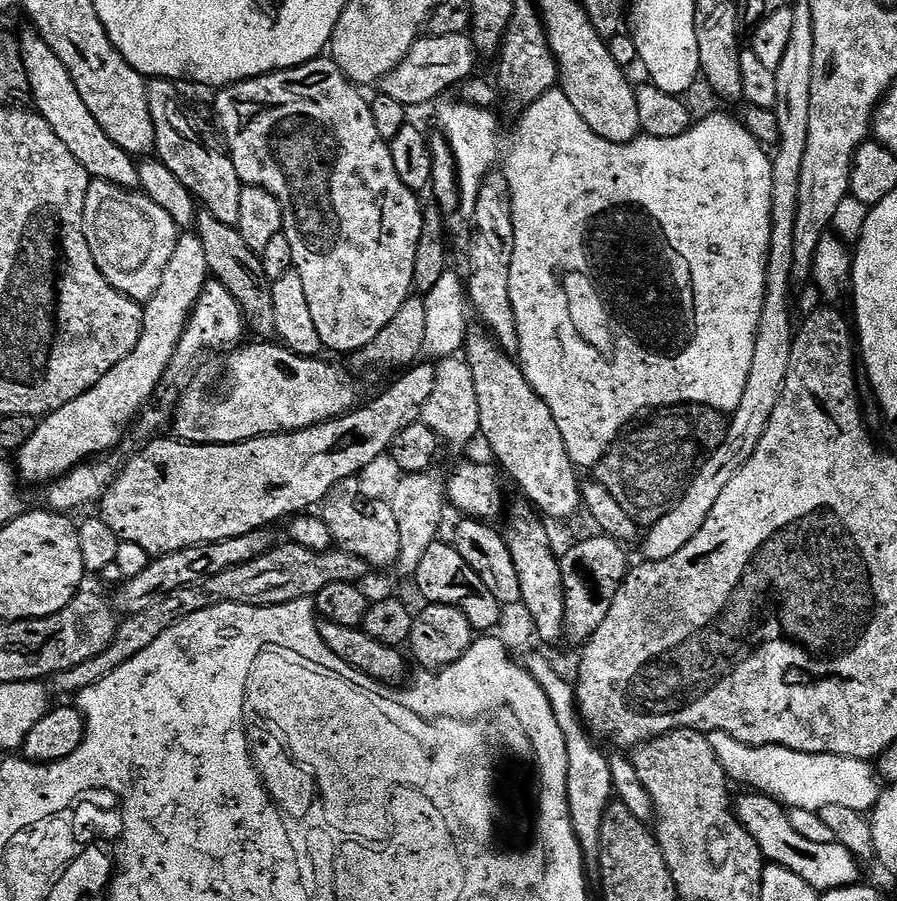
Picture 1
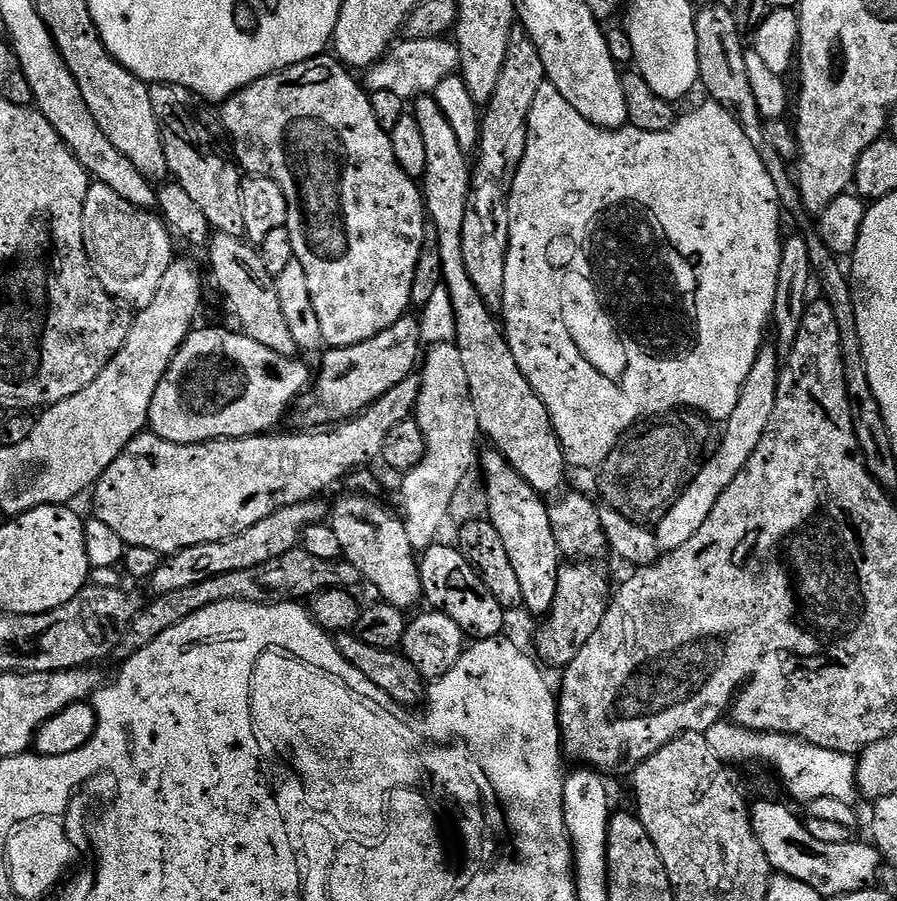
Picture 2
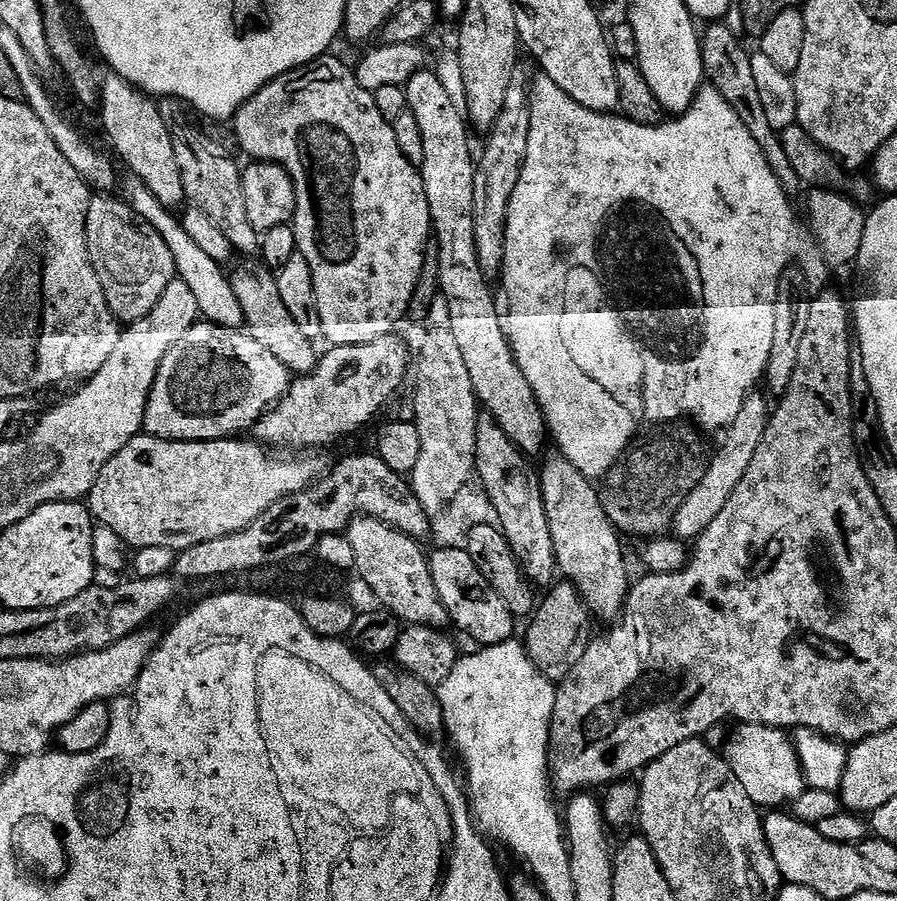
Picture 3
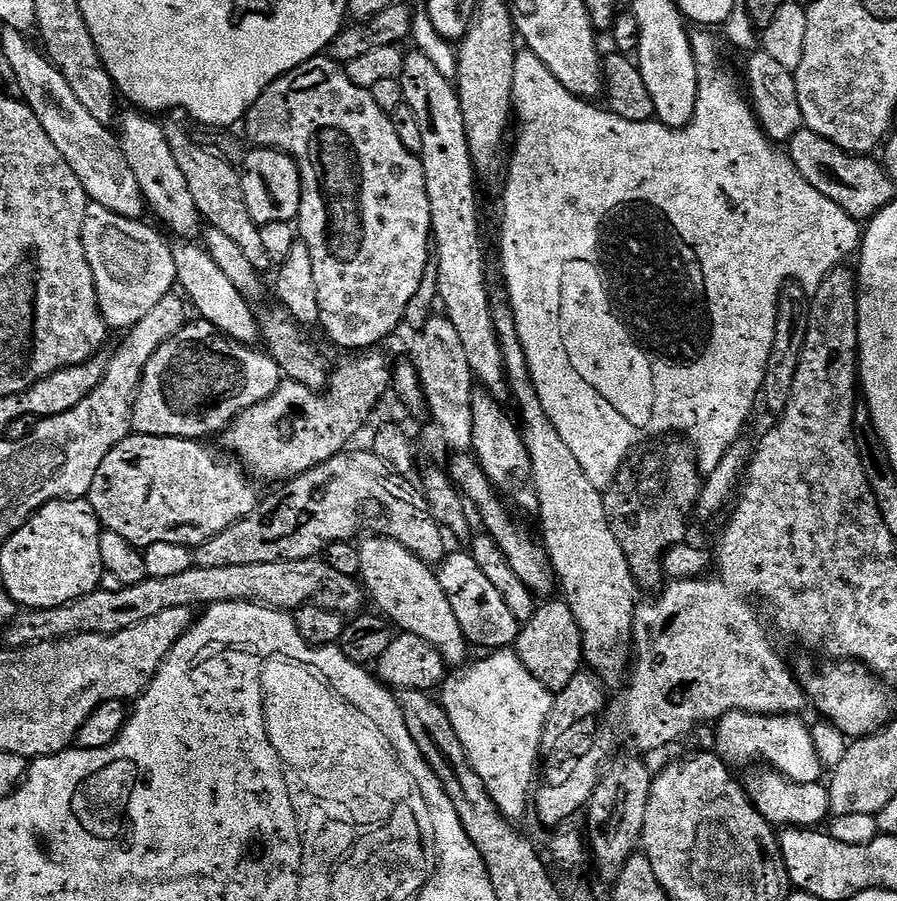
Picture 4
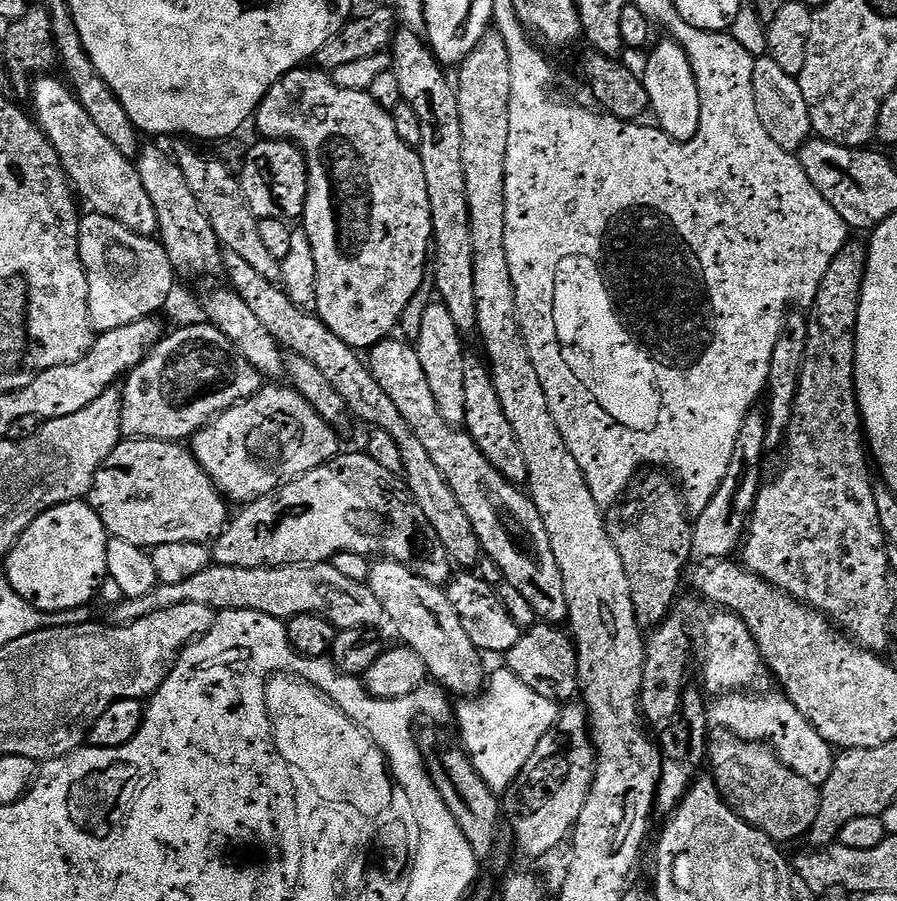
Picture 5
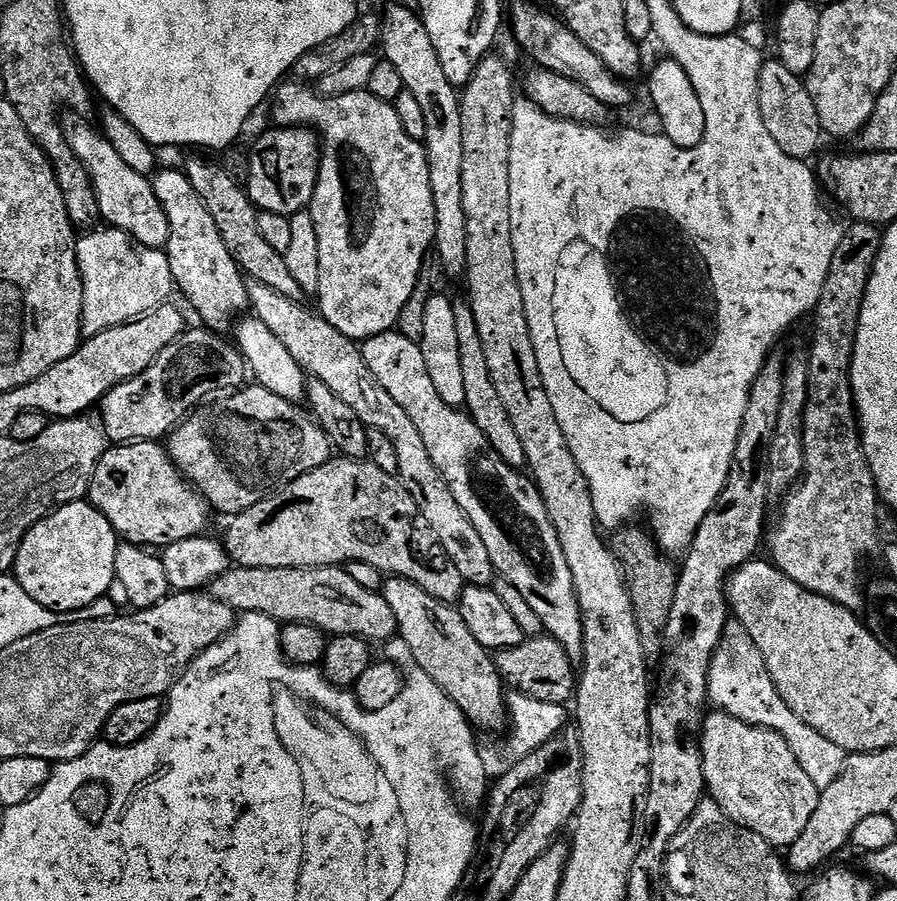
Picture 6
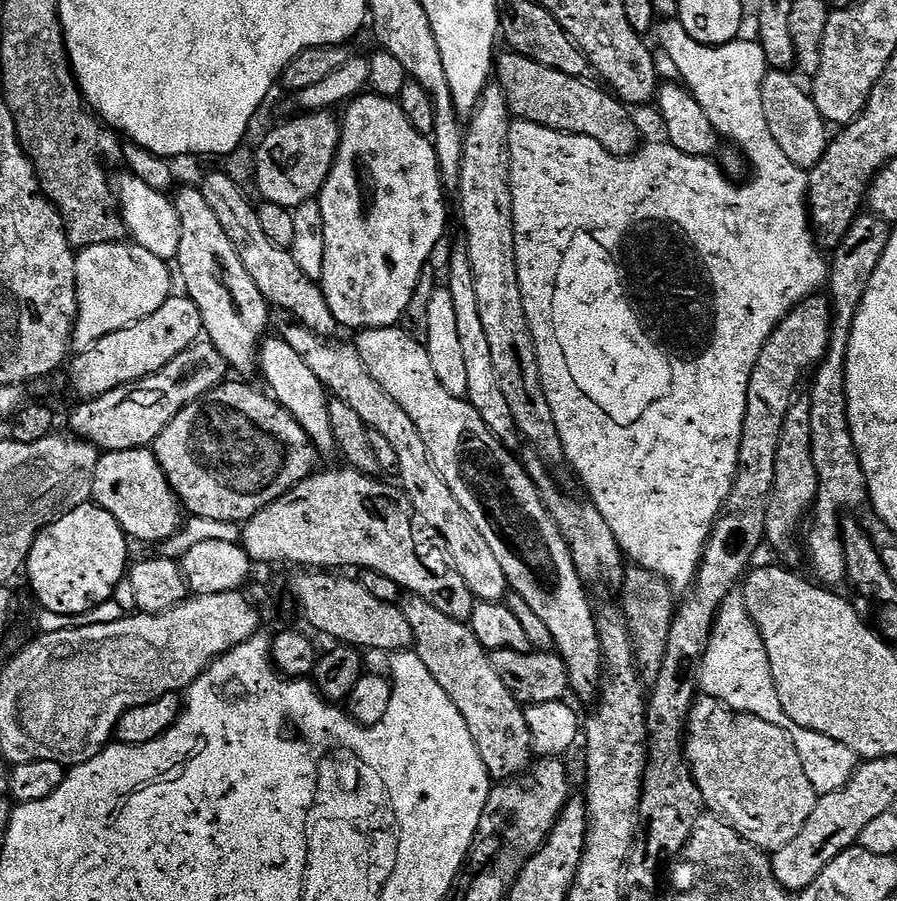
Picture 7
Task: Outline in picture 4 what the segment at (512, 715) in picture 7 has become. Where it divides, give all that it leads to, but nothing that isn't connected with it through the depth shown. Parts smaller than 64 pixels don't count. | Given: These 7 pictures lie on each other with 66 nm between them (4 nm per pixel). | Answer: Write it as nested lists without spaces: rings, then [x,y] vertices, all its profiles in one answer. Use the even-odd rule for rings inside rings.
[[[375,534],[369,540],[359,541],[360,575],[367,595],[377,604],[379,611],[400,632],[409,632],[425,642],[430,642],[442,654],[445,665],[463,665],[469,659],[470,645],[462,634],[462,626],[458,626],[458,618],[454,618],[454,610],[450,607],[450,598],[442,590],[436,572],[422,562],[406,546],[394,542],[385,536]]]

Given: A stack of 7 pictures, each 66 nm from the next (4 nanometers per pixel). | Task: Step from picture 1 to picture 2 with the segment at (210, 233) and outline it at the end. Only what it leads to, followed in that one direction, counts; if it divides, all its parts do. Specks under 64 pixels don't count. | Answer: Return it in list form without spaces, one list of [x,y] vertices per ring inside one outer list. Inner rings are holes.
[[[213,231],[212,239],[206,245],[207,252],[212,276],[240,323],[237,324],[239,331],[254,338],[254,342],[261,346],[274,350],[274,354],[296,356],[298,349],[293,335],[290,334],[290,325],[282,315],[282,301],[278,298],[275,279],[266,274],[266,266],[262,266],[259,251],[247,239]]]

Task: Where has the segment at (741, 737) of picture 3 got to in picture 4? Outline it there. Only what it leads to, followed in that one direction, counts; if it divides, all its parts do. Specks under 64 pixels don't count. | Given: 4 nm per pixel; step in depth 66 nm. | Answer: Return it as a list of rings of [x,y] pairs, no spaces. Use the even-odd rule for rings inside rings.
[[[727,712],[721,720],[715,721],[716,745],[714,751],[725,764],[752,764],[755,760],[761,760],[761,765],[767,766],[771,771],[779,774],[785,780],[791,780],[794,784],[818,784],[821,783],[822,765],[816,753],[816,743],[812,740],[809,725],[800,721],[799,715],[795,716],[759,716],[749,712]]]

